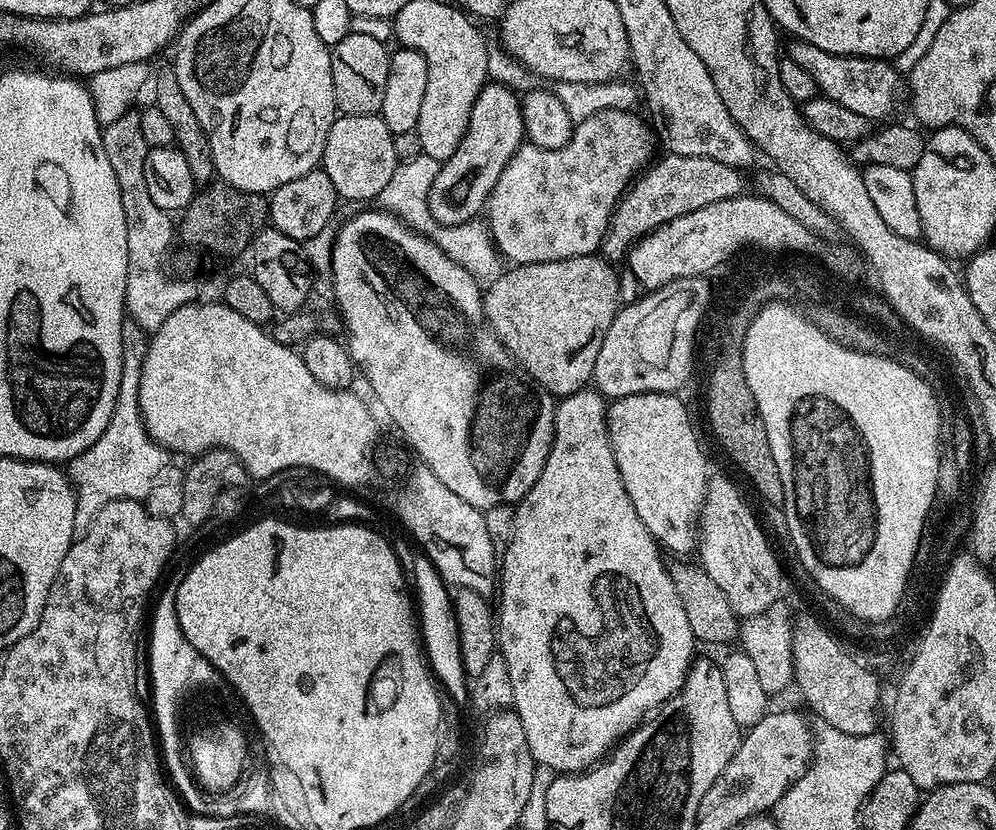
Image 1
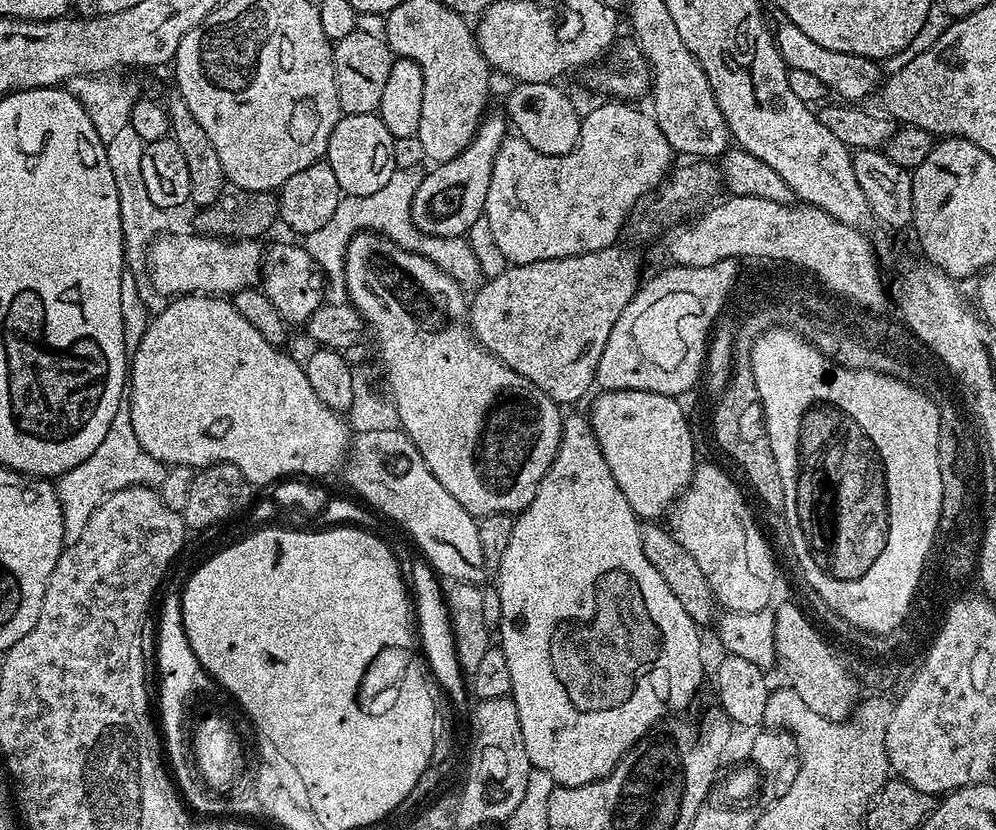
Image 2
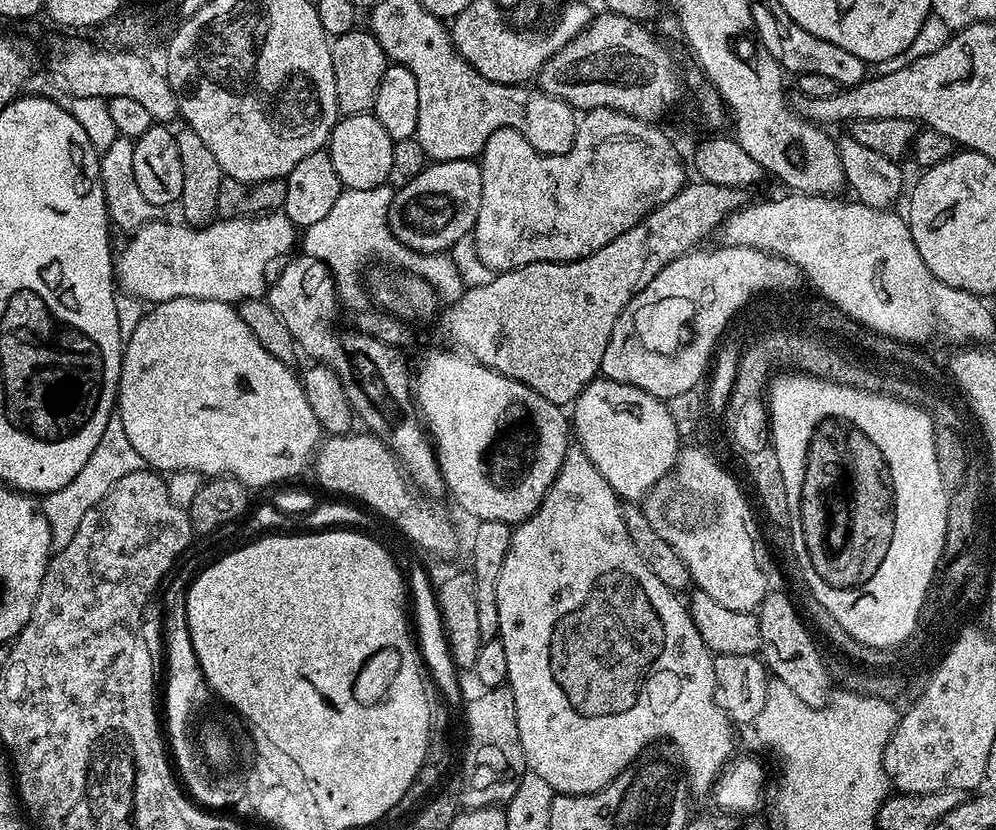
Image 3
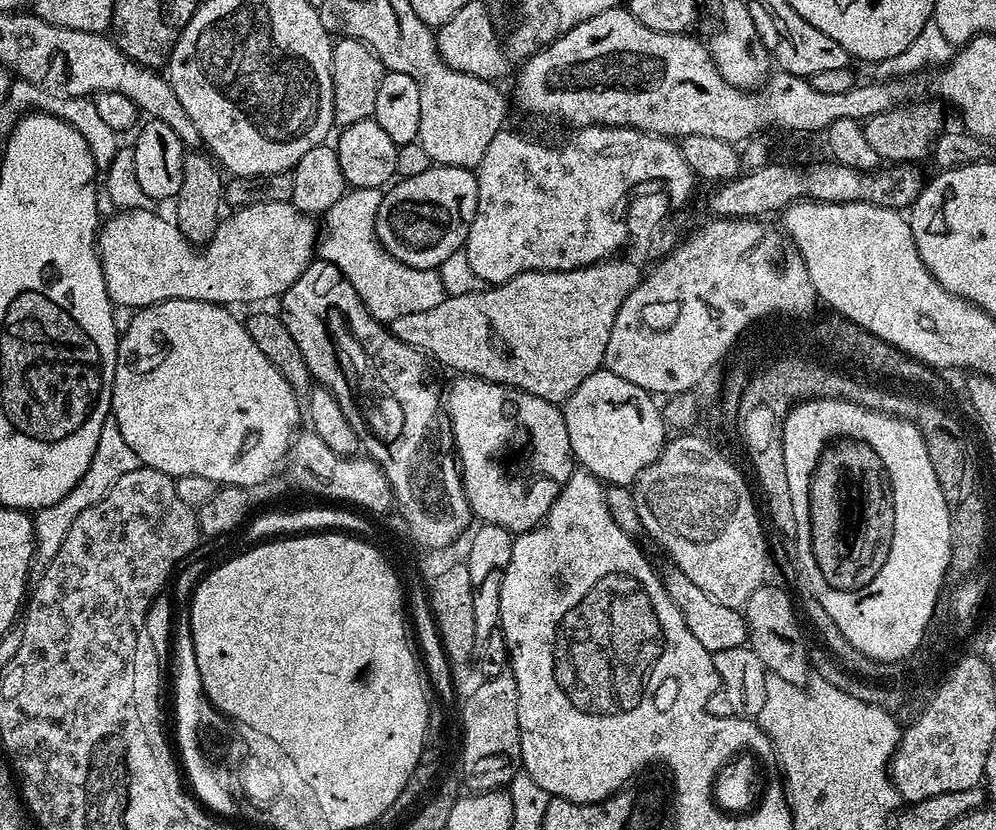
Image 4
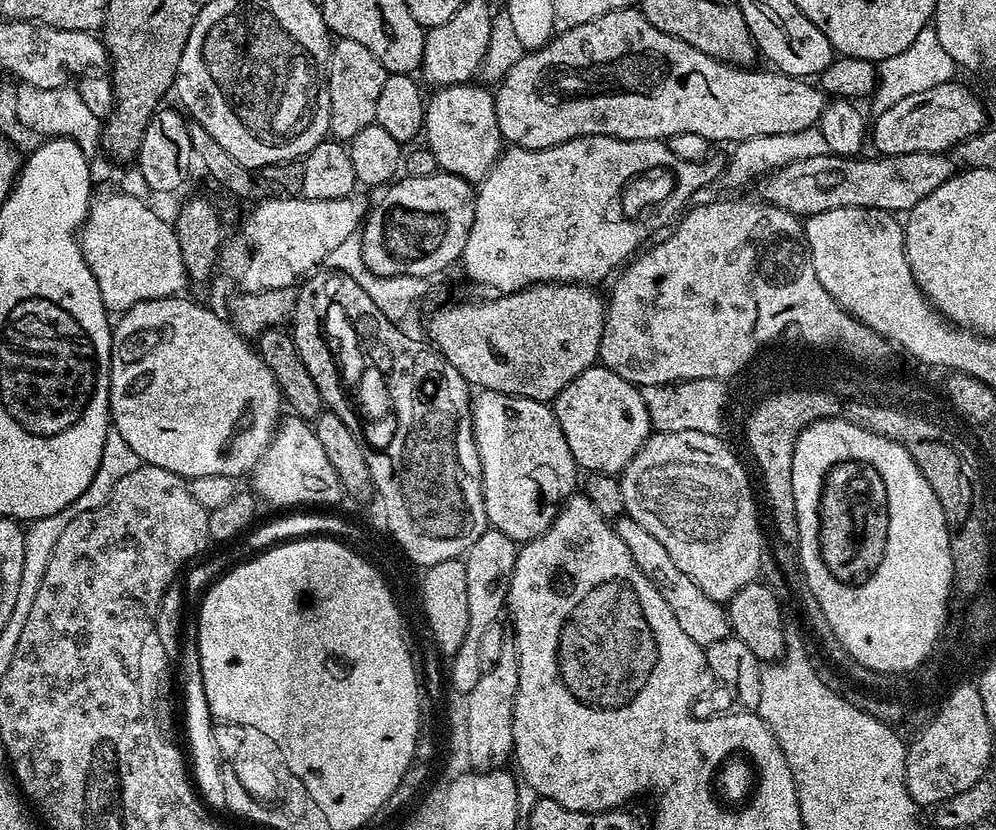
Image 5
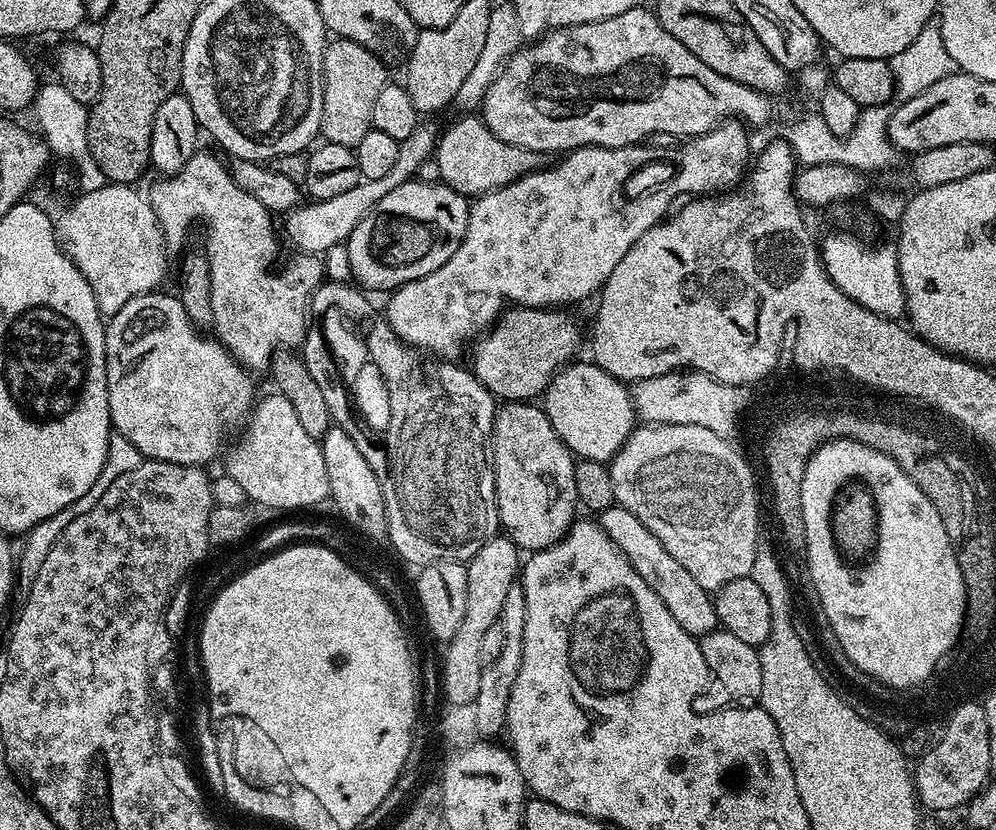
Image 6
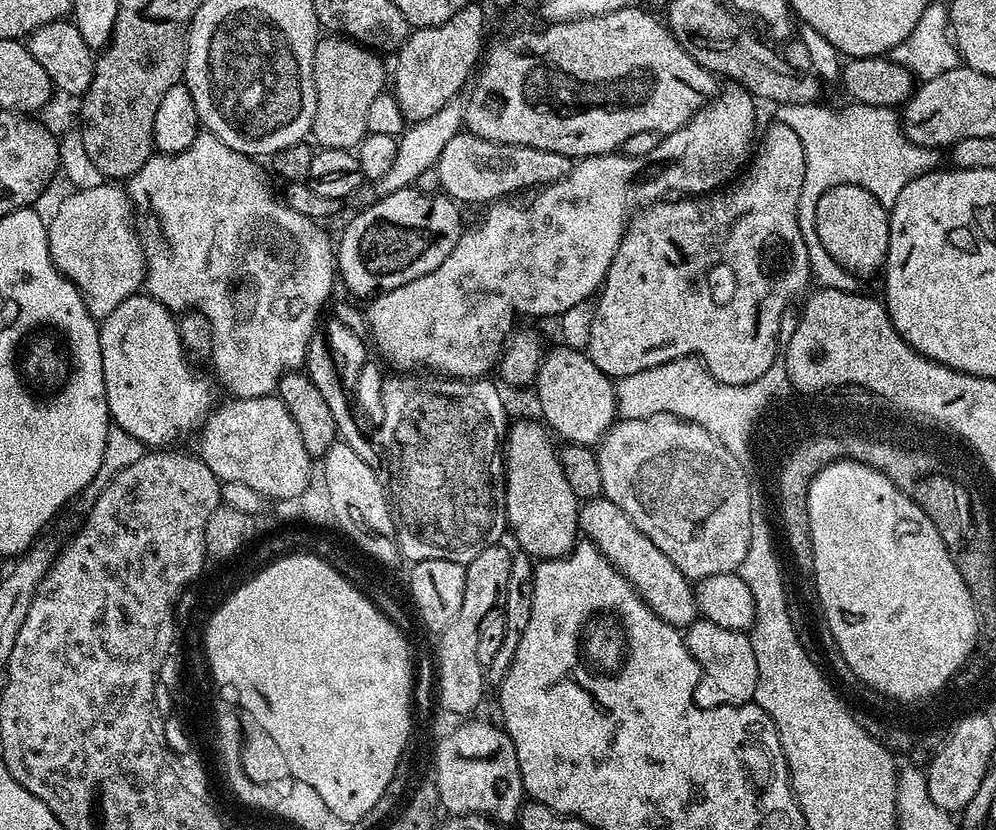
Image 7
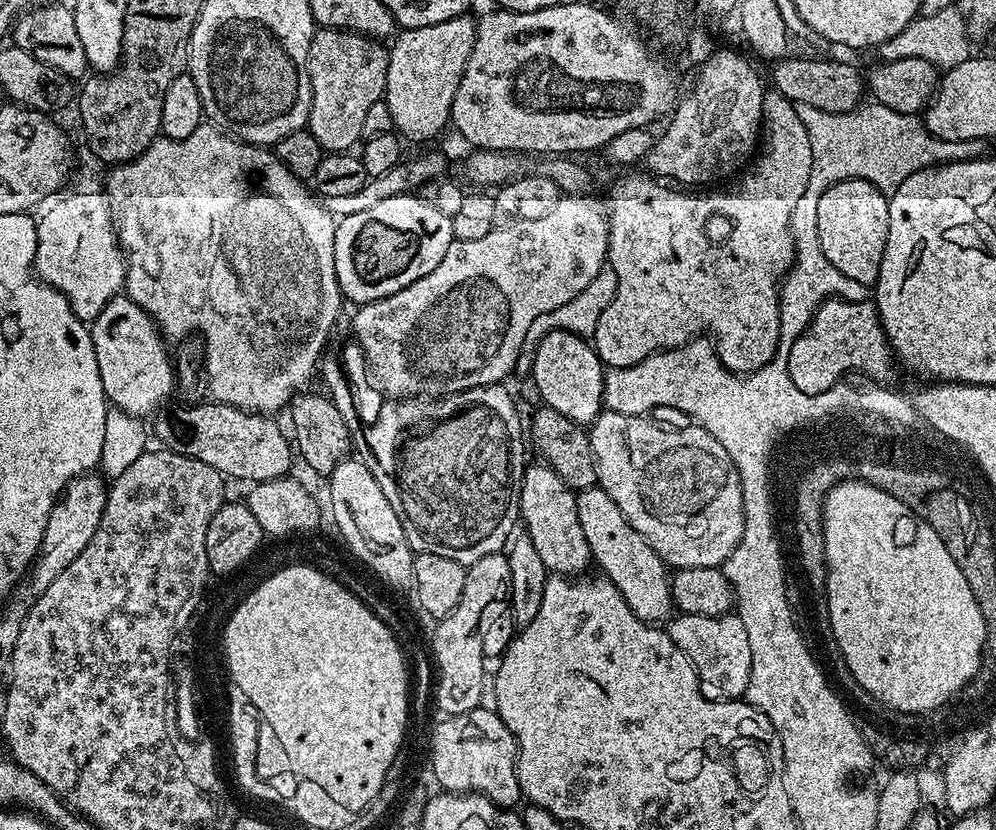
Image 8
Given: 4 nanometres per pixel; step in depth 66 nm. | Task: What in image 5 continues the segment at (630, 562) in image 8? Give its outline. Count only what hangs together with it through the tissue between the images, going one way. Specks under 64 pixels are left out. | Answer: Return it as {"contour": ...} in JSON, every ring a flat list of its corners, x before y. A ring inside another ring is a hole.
{"contour":[[626,514,615,521,614,527,618,538,626,542,626,550,630,550,630,558,634,558,638,570,642,570,642,574,650,578,650,582,660,591,662,598,666,598,666,606,674,610,685,634,690,634,690,638,694,638,694,642,698,642,698,646,705,650,714,642,722,642,728,637,730,629,727,607,721,601,702,594,702,590,698,590,698,582,694,582,694,578,689,578,682,574,682,570,678,570,674,558,666,554,666,546,662,546,662,542,658,542,658,538,650,534,650,530,638,526,638,522,634,522]]}

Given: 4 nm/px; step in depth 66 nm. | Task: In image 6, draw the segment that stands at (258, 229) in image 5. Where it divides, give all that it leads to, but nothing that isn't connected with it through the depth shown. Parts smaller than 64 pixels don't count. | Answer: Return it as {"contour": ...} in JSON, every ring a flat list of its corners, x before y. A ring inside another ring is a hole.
{"contour":[[424,126,417,127,414,134,401,141,398,159,394,162,393,169,385,177,365,180,361,179,358,186,338,194,335,198,303,203,285,215,284,226,287,236,299,247,299,251,306,254,321,254,340,243,345,243,350,233,358,226,362,218,368,216,374,205,390,194,395,187,404,185,406,181,415,177,422,162,431,159,435,153,435,131,432,132]]}

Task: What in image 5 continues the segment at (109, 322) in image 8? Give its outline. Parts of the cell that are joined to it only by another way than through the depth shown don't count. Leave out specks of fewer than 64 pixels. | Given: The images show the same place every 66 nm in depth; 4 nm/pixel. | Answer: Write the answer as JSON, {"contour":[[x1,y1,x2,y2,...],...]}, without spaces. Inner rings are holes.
{"contour":[[177,294,138,302,133,308,127,308,115,321,112,330,112,365,110,366,110,398,108,399,108,410,110,413,110,424,126,438,134,454,145,464,150,466,162,466,162,470,170,470,174,474,185,478,201,476,202,474,226,474,233,478,240,478,240,475,251,473,253,466,262,458,266,446,272,440,272,435,282,419,282,397,280,387,270,374,270,366,260,357,259,351,252,348,247,339,241,336,227,319,224,320,216,312,195,304,192,300,183,300,183,295]]}

